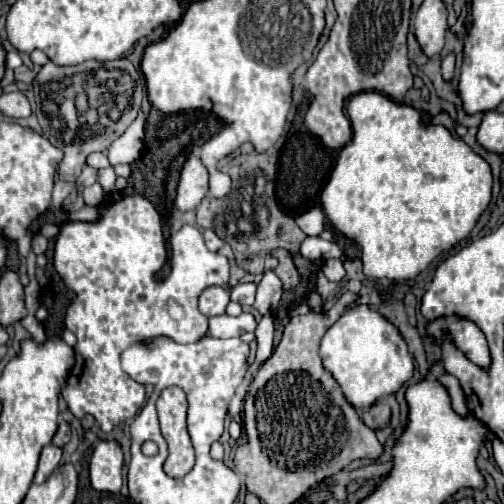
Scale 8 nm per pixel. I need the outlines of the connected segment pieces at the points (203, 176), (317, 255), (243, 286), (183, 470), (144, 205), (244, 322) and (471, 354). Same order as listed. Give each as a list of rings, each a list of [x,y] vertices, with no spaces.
[[[191,156],[181,172],[175,208],[181,212],[195,210],[209,192],[209,174],[197,156]]]
[[[305,238],[301,244],[301,256],[309,260],[327,260],[327,258],[341,258],[341,250],[337,244],[331,244],[323,238]]]
[[[241,282],[231,290],[231,300],[239,302],[241,306],[251,306],[255,300],[255,290],[257,290],[255,282]]]
[[[171,386],[162,391],[156,402],[161,432],[169,444],[165,472],[171,478],[183,478],[195,464],[195,450],[187,432],[187,396]]]
[[[139,194],[119,198],[111,206],[107,206],[105,212],[95,222],[67,222],[57,236],[53,262],[63,282],[71,286],[75,292],[75,300],[71,302],[65,314],[65,326],[77,336],[75,346],[77,364],[67,380],[67,386],[63,388],[63,398],[75,418],[93,414],[97,426],[103,432],[111,432],[121,422],[131,420],[145,402],[145,386],[131,380],[131,376],[127,376],[121,368],[119,356],[123,348],[151,336],[169,336],[181,344],[201,340],[207,334],[207,318],[199,312],[197,298],[207,286],[219,284],[227,288],[229,262],[225,256],[211,252],[205,246],[199,228],[183,226],[179,232],[171,236],[171,260],[169,260],[171,274],[165,280],[157,282],[155,274],[167,262],[167,248],[157,210],[149,200],[145,200]]]
[[[221,314],[209,318],[209,334],[215,338],[231,338],[231,336],[241,336],[245,332],[255,332],[257,320],[253,314],[241,314],[237,318]]]
[[[459,318],[435,320],[429,324],[429,332],[437,340],[441,340],[443,334],[447,332],[457,344],[457,348],[463,350],[467,358],[481,368],[487,368],[487,364],[491,362],[491,358],[487,356],[487,342],[483,332],[479,332],[479,328],[475,328],[475,324],[471,324],[469,320],[459,320]]]

